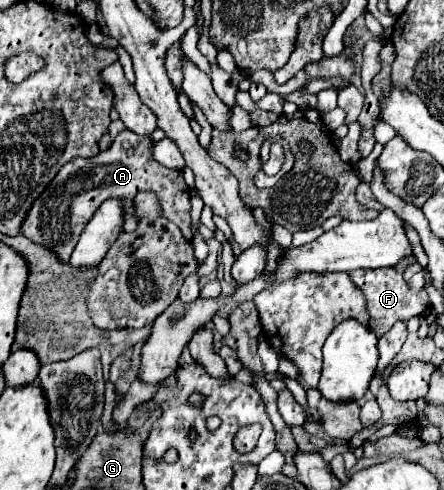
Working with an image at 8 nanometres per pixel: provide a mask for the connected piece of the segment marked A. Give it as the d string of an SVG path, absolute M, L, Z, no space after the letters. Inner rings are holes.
M127 129L121 131L107 151L97 153L93 159L71 159L61 167L55 175L53 183L35 199L29 215L25 215L25 223L21 225L21 233L35 243L55 251L61 261L71 257L73 247L79 241L83 227L89 223L97 207L109 199L119 197L123 203L131 205L127 211L125 231L133 231L137 225L137 215L133 215L133 199L141 191L151 191L157 195L161 205L161 215L171 219L187 239L191 239L191 219L189 219L189 193L187 185L179 171L167 169L159 161L153 159L153 141L151 137L141 137L135 145L135 135Z

